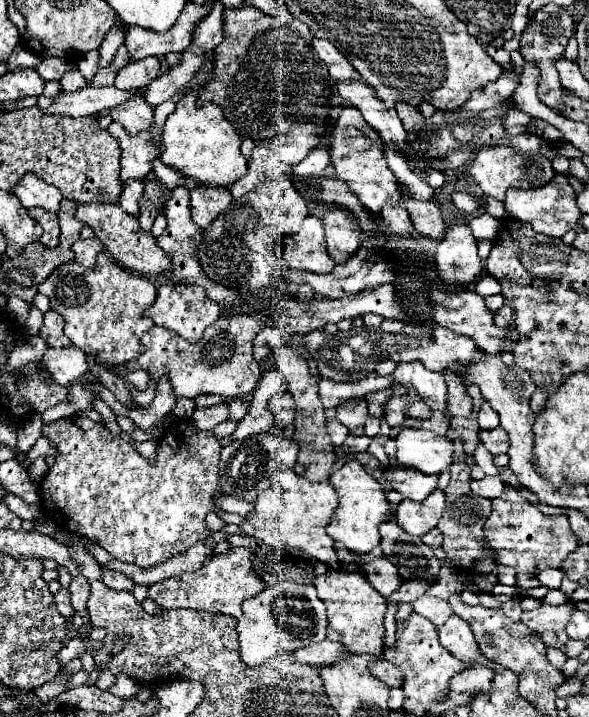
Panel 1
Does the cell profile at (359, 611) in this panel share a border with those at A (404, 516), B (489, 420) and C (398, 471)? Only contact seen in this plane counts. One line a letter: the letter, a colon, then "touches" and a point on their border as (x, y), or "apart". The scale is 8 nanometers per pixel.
A: apart
B: apart
C: apart

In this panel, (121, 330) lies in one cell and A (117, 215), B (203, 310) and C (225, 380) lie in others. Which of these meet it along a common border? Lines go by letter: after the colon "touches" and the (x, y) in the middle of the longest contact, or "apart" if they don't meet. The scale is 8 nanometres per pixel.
A: touches (125, 267)
B: touches (148, 309)
C: touches (143, 349)

